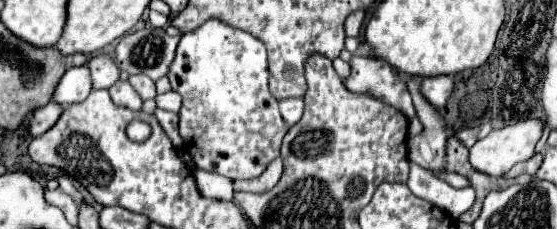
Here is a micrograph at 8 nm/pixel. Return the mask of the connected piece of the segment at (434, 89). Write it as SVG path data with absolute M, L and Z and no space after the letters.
M432 77L432 81L422 81L422 95L438 109L444 109L450 93L454 91L454 77Z

